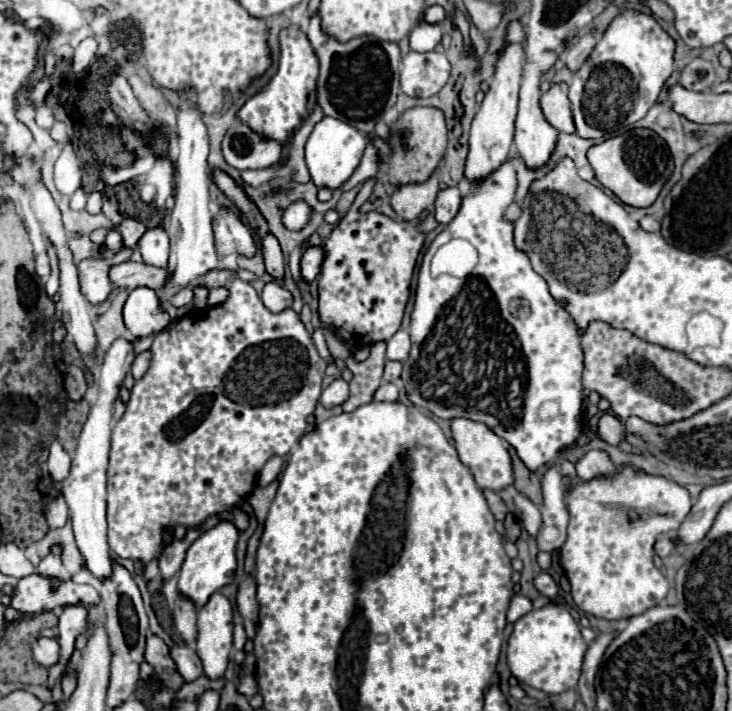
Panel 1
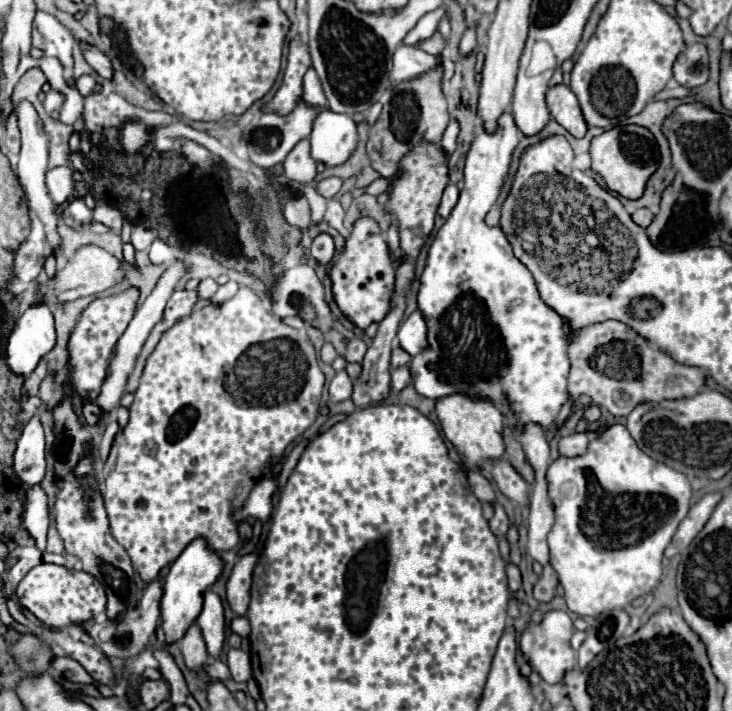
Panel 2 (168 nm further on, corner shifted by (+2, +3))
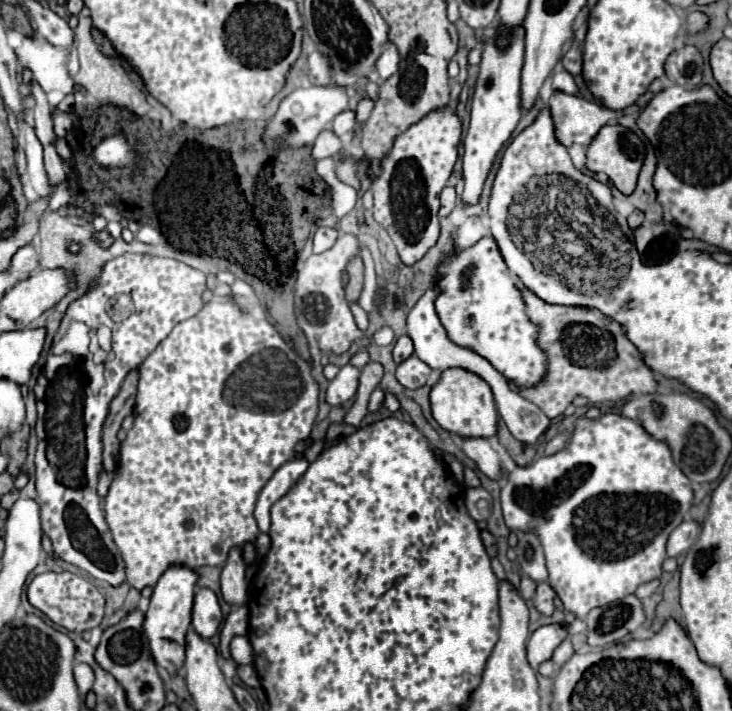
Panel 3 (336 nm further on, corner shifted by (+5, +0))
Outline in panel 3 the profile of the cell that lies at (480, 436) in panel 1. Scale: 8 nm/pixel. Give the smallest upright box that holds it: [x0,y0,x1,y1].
[431,369,497,437]

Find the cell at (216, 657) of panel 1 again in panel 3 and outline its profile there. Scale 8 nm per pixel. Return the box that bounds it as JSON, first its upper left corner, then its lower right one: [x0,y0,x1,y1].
[191,589,221,639]

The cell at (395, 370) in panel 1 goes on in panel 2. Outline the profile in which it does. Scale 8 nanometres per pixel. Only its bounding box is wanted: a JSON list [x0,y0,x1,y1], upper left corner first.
[392,348,412,368]

